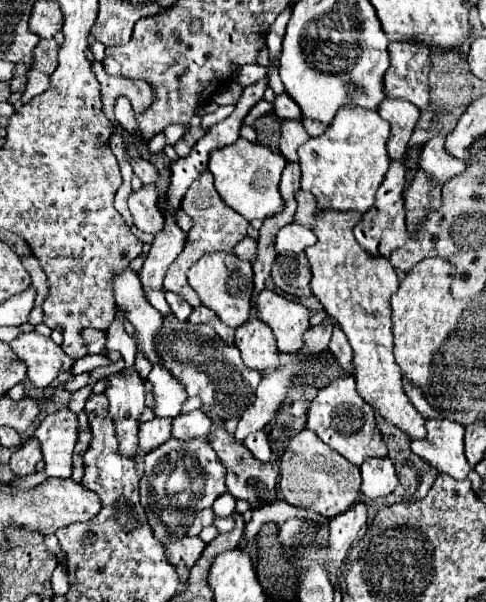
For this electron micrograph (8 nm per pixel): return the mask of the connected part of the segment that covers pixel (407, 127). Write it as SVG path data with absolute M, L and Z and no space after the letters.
M385 99L377 111L391 125L391 137L387 141L389 157L403 159L407 141L419 119L419 109L415 109L415 105L411 105L409 101L403 101L403 99Z

